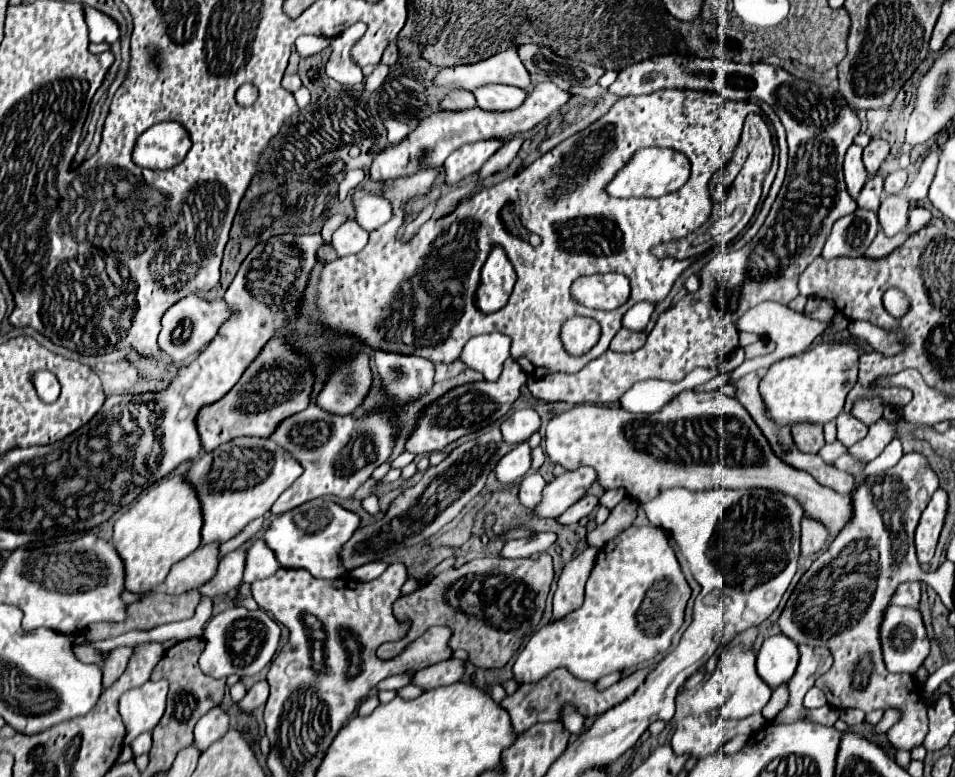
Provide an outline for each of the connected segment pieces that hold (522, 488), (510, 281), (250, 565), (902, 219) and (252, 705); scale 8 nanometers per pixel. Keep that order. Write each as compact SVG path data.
M532 472L532 474L526 474L518 486L518 498L524 506L536 506L542 498L542 490L544 490L546 482L544 478L538 474L538 472Z
M492 246L480 276L480 286L476 290L476 304L482 312L496 312L500 310L514 288L516 272L506 258L502 246Z
M256 540L246 552L246 568L242 584L252 584L254 580L262 580L272 576L280 568L274 552L266 546L264 540Z
M884 196L880 210L878 210L878 222L886 236L894 236L906 228L908 222L908 210L910 204L902 196Z
M260 680L260 682L256 682L256 684L248 690L248 694L244 696L244 700L240 702L240 708L246 710L246 712L252 712L252 710L256 710L260 704L266 704L266 700L268 700L268 682L266 682L266 680Z

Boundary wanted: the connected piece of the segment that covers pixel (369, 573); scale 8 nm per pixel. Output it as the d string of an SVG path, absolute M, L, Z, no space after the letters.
M372 562L372 564L366 564L366 566L354 568L350 574L356 580L372 580L372 578L378 578L386 570L386 566L388 566L386 562Z

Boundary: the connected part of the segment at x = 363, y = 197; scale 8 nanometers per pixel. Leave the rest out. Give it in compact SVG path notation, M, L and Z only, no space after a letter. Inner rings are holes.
M364 188L354 190L352 204L354 204L354 210L356 210L356 222L364 230L374 230L374 228L386 224L388 218L392 216L392 210L388 206L388 200L378 198L378 196L370 194Z

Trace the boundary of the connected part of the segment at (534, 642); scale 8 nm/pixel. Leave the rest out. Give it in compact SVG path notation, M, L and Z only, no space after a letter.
M630 526L598 552L594 570L586 582L584 604L570 612L568 618L562 618L556 624L546 624L528 640L514 664L514 680L518 684L538 682L544 674L550 674L556 668L568 668L572 676L596 682L610 672L626 670L646 660L654 660L670 648L672 636L684 622L684 608L688 598L690 586L684 580L666 534L654 526Z

